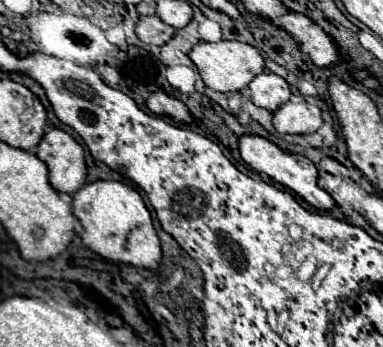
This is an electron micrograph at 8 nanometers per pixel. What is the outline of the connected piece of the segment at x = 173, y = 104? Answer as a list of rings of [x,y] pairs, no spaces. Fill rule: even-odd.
[[[153,92],[153,94],[147,98],[147,108],[149,108],[153,114],[157,114],[157,116],[169,116],[169,118],[173,118],[173,120],[177,120],[177,122],[193,124],[193,118],[191,118],[187,106],[185,106],[181,100],[173,98],[173,96],[165,94],[165,92]]]

